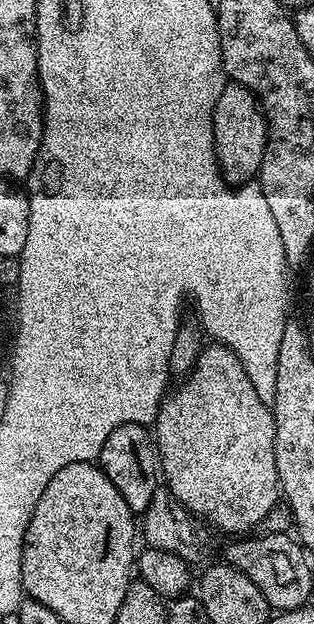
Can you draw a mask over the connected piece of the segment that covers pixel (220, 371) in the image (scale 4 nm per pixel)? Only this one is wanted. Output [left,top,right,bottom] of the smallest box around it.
[153,345,281,536]

